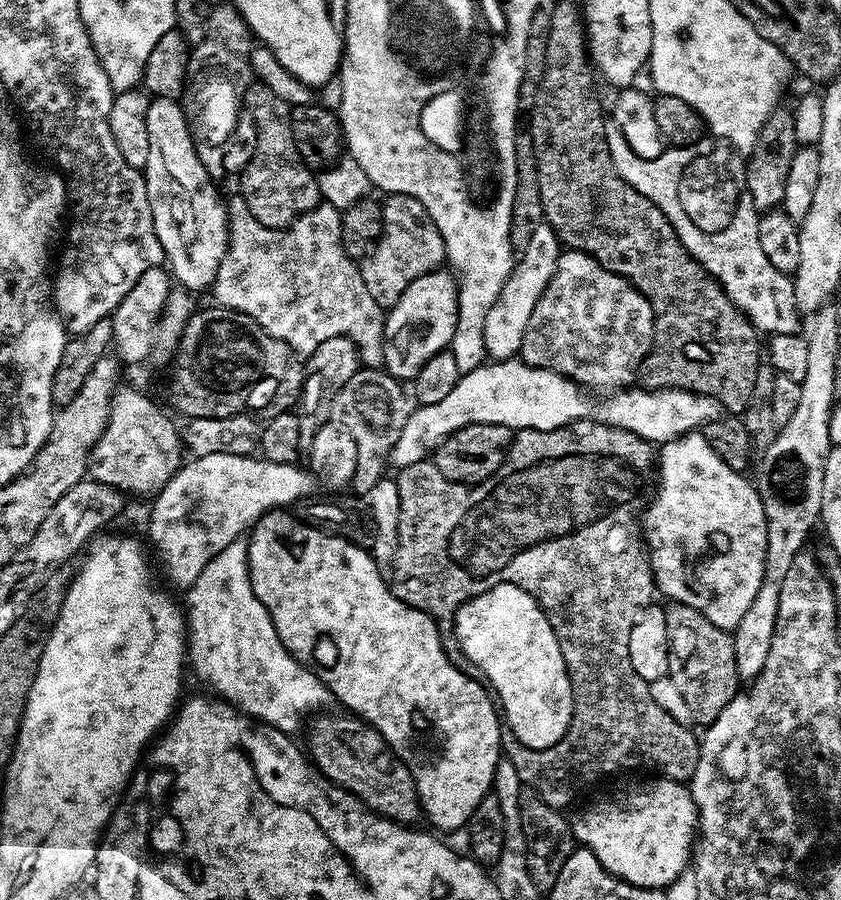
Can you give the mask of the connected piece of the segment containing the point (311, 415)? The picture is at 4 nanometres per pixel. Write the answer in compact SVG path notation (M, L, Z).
M348 336L338 338L326 338L318 350L314 350L306 358L304 364L304 388L300 392L298 401L298 430L300 431L300 447L307 450L312 445L314 434L322 430L333 419L332 408L336 404L336 396L354 378L354 374L359 372L362 365L360 354L356 350L354 343Z

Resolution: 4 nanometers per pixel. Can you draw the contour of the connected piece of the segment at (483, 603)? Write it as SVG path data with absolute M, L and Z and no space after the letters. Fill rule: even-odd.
M502 582L468 601L463 601L459 610L456 611L452 627L454 627L454 632L463 654L488 678L489 681L487 680L487 683L491 686L499 702L505 725L510 732L515 734L516 740L528 749L538 749L540 751L556 745L568 732L571 716L573 716L573 690L571 677L568 675L567 657L561 651L561 639L554 632L553 627L550 626L549 619L546 618L543 608L536 602L535 598L516 584Z

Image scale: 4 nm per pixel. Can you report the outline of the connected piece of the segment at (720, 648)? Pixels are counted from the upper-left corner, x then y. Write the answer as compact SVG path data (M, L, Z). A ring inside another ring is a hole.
M669 603L664 608L666 614L666 626L668 627L668 670L674 685L682 694L682 699L689 707L690 714L696 724L707 726L726 710L728 704L737 699L736 686L741 685L740 675L734 662L734 642L731 635L725 629L714 626L698 610L694 610L685 604Z

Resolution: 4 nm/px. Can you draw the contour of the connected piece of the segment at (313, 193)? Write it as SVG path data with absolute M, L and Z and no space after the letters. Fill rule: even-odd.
M252 83L243 89L242 104L256 127L256 153L239 173L238 192L243 196L250 214L254 214L262 226L286 228L302 213L321 203L317 173L304 165L298 154L298 146L294 146L294 133L290 130L290 105L264 83Z

